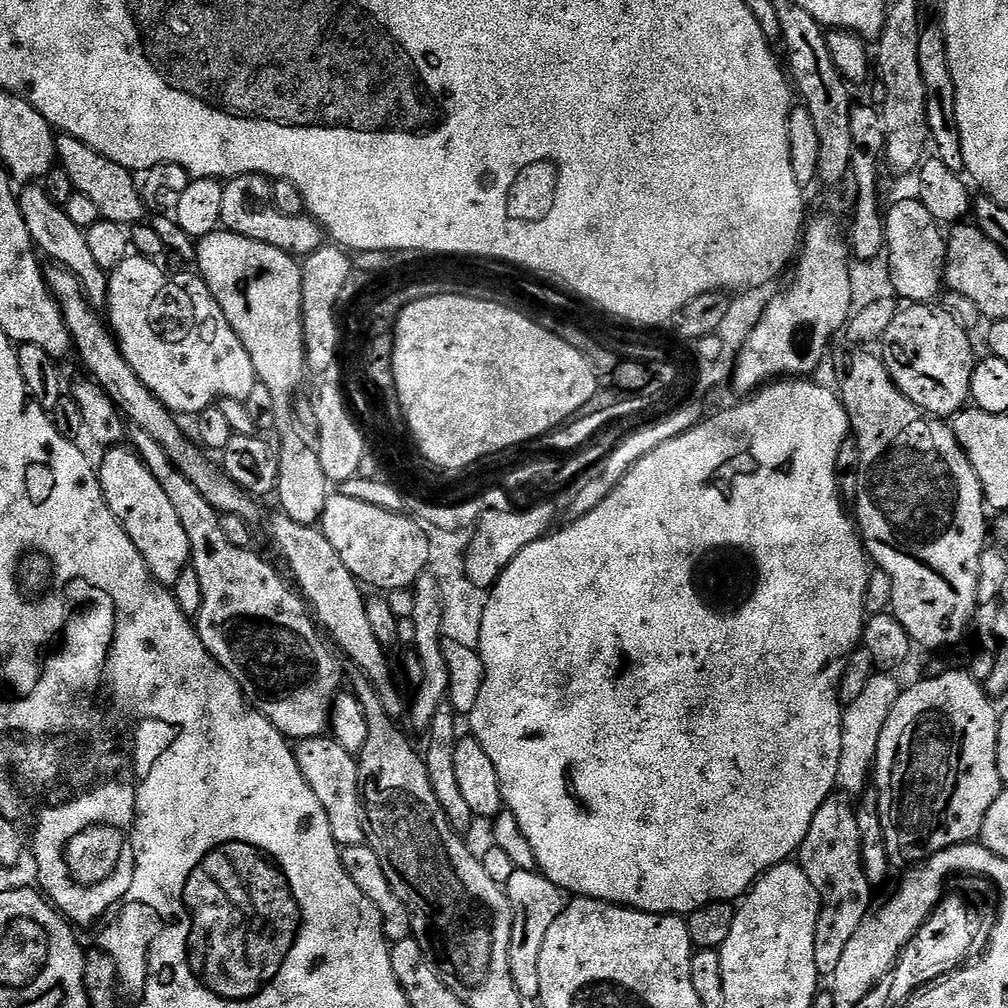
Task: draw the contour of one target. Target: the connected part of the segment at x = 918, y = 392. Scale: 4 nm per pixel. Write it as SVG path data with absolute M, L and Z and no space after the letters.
M931 302L909 303L901 307L883 334L882 359L892 381L896 383L898 390L902 390L902 394L906 394L906 398L910 398L910 402L922 406L922 410L930 416L952 418L969 403L972 395L970 382L978 356L977 353L972 353L972 340L964 333L963 326L946 309L935 306Z

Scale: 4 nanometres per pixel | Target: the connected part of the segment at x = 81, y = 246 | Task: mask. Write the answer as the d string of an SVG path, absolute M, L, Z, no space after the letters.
M28 182L23 185L24 193L19 193L20 209L24 215L32 241L45 257L53 256L57 265L75 273L84 286L85 295L93 302L104 302L108 298L109 273L94 260L94 253L86 242L86 231L70 222L67 211L50 198L47 187L40 182Z

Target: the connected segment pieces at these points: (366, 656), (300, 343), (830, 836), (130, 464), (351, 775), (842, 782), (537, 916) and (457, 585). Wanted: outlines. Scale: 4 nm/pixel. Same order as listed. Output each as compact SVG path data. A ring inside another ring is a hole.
M277 514L273 518L272 534L276 538L277 544L284 550L284 556L288 559L293 574L300 582L300 584L298 583L299 589L313 606L319 623L330 635L331 641L338 648L339 646L344 648L345 654L364 671L362 673L363 679L371 681L372 687L377 691L378 698L382 700L386 714L393 718L400 718L403 712L405 715L409 711L410 704L407 699L404 701L404 692L400 689L399 682L396 681L396 672L392 669L387 654L384 653L387 652L385 645L380 644L378 638L374 638L374 626L370 626L370 618L368 617L369 601L364 600L365 589L356 576L350 574L350 570L346 570L346 562L342 562L342 558L338 558L338 550L334 550L334 546L330 546L330 542L324 537L323 531L319 527L299 524L283 514Z
M217 230L208 236L201 236L198 240L198 249L194 260L196 264L200 263L200 268L198 267L199 275L204 277L204 281L208 283L208 289L212 291L213 298L222 306L224 317L238 334L242 346L246 346L250 358L254 362L257 381L263 388L270 390L270 394L274 394L277 402L290 399L295 394L296 387L304 380L304 364L306 368L306 341L304 339L304 319L302 318L302 310L304 309L304 269L301 261L293 256L291 252L286 252L284 249L276 247L275 244L264 244L261 240L255 240L249 236L240 236L236 232L227 230Z
M833 794L828 801L814 814L814 822L810 822L810 830L802 842L798 853L800 869L810 878L810 882L820 890L820 917L815 938L815 966L821 977L830 978L837 972L838 964L842 960L842 953L846 945L854 938L858 929L863 928L869 919L868 907L872 904L874 885L868 880L864 872L862 834L859 833L857 809L847 795Z
M112 446L107 449L104 461L98 464L98 475L102 494L110 506L110 510L120 519L120 523L128 532L136 549L144 555L148 569L153 576L165 586L175 585L189 567L192 558L190 538L174 508L170 498L166 498L166 490L150 474L144 460L131 447Z
M331 735L315 736L295 745L296 761L306 782L318 794L318 802L330 818L330 826L337 844L363 844L366 840L366 821L362 803L362 781L357 757L340 745Z
M874 674L871 678L866 682L866 690L862 690L862 694L858 694L858 698L854 698L854 702L850 702L844 708L844 721L842 722L842 758L840 759L840 765L838 766L838 778L836 779L839 791L844 794L860 794L864 791L864 789L869 786L870 779L868 779L868 775L871 774L872 768L874 772L874 765L876 764L876 755L878 754L878 742L882 738L882 730L886 726L886 722L890 718L890 710L894 706L894 702L899 698L900 693L902 691L902 684L899 679L895 675L892 676L880 676L880 674Z
M530 869L518 870L511 874L506 891L512 904L512 928L510 944L510 970L515 988L525 1000L539 999L541 982L538 975L539 955L542 952L543 939L550 930L555 918L564 905L561 889L545 874Z
M425 523L423 530L430 542L431 575L434 574L438 587L442 608L442 635L445 639L457 642L460 646L479 649L481 640L482 614L488 601L487 589L478 589L465 574L464 553L466 551L467 535L442 530L438 526Z

